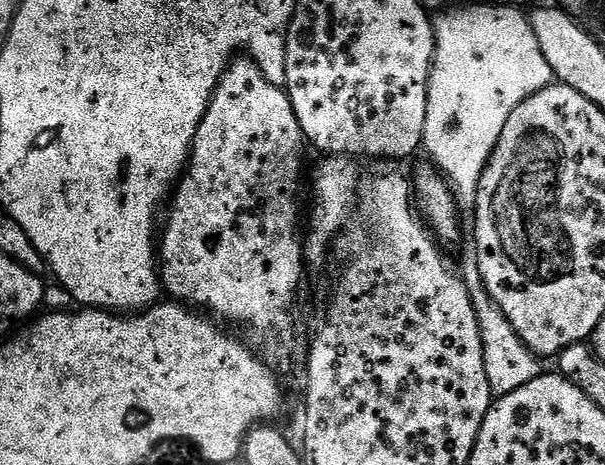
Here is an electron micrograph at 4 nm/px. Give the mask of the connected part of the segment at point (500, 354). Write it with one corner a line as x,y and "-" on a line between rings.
474,252
469,253
462,258
460,277
470,290
470,299
478,317
480,340
484,348
484,372
488,376
491,395
494,398
503,398
508,396
508,392
516,392
516,388
524,388
524,384
539,378
544,373
544,366
538,355
534,354
520,340
516,330
508,324
504,312
500,312
500,308
492,300
492,296
486,290
486,286
483,284
482,277
480,276
478,255

